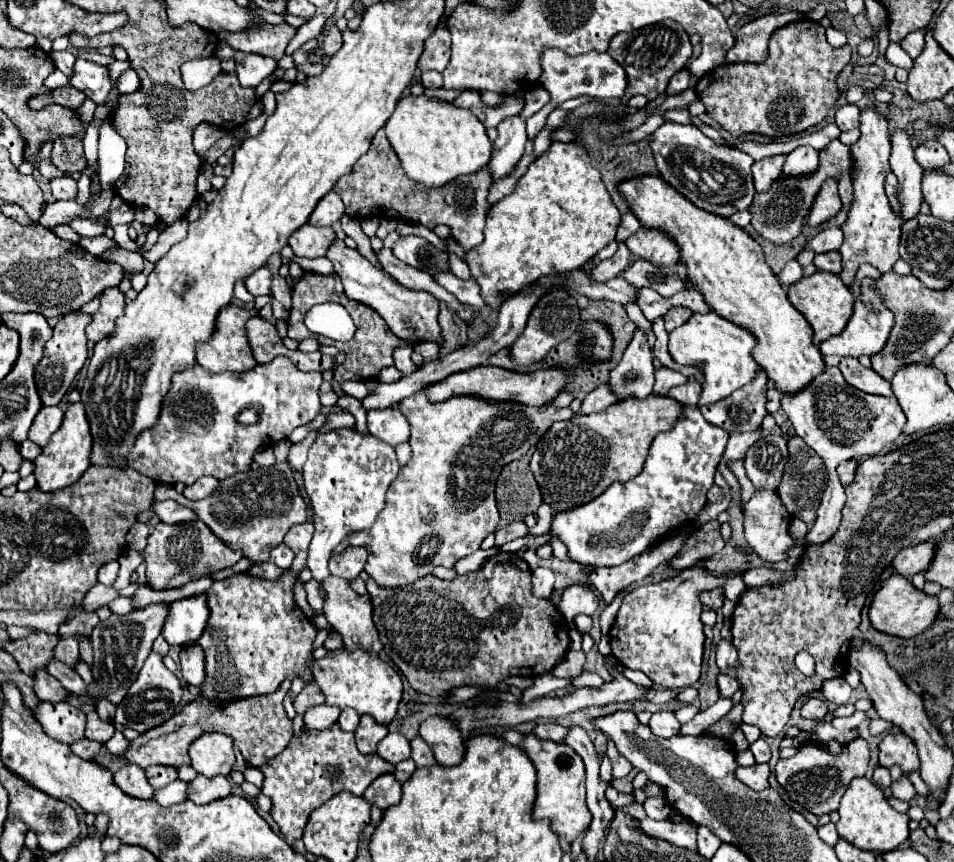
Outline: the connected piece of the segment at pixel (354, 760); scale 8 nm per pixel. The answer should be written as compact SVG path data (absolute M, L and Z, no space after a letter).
M332 725L326 731L306 729L300 737L294 737L280 755L262 765L260 771L264 773L262 793L274 803L272 817L278 823L284 839L294 845L302 839L310 813L326 799L340 791L350 791L362 797L372 781L384 773L392 773L394 765L386 763L376 753L362 755L356 749L354 733L346 733L338 725Z

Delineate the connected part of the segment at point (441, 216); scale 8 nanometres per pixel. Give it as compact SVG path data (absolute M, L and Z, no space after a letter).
M380 129L368 153L360 157L354 165L354 171L342 181L334 185L334 191L342 197L346 205L346 215L350 217L370 217L370 215L382 215L382 217L402 217L410 221L418 221L428 229L434 229L438 223L444 223L452 229L452 239L464 247L464 251L470 251L478 247L484 241L484 223L486 215L490 211L488 203L488 191L490 191L490 171L488 167L480 169L474 175L458 177L456 181L440 187L440 189L426 189L414 181L410 181L402 167L400 159L396 157L392 145L388 143L384 131Z

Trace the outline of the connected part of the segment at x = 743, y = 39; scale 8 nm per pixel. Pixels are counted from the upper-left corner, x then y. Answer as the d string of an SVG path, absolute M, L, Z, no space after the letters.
M786 11L786 13L770 13L764 17L758 17L746 25L742 25L736 33L736 43L728 51L726 61L728 63L738 63L738 61L750 61L750 63L760 63L766 59L768 53L768 39L774 29L802 19L802 13L796 11Z

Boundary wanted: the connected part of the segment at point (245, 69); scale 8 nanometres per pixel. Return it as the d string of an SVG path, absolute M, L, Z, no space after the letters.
M220 41L216 55L222 61L232 59L236 63L236 75L242 87L256 87L264 77L268 77L276 69L276 59L262 55L248 55L242 51L234 51L228 43Z

